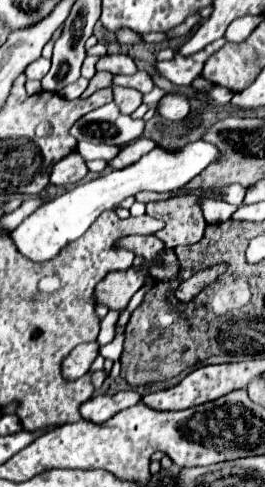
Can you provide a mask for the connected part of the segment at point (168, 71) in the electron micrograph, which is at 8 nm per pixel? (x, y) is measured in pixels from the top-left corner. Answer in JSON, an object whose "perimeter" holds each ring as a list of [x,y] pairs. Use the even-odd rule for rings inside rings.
{"perimeter":[[[218,39],[218,41],[210,43],[210,45],[206,45],[204,49],[200,49],[198,53],[188,55],[188,57],[176,53],[176,57],[170,59],[170,61],[156,61],[154,67],[156,67],[156,71],[158,71],[162,77],[166,77],[168,81],[172,81],[172,83],[176,83],[176,85],[190,85],[190,81],[200,75],[206,59],[208,59],[214,51],[218,51],[224,43],[226,43],[226,39]]]}

